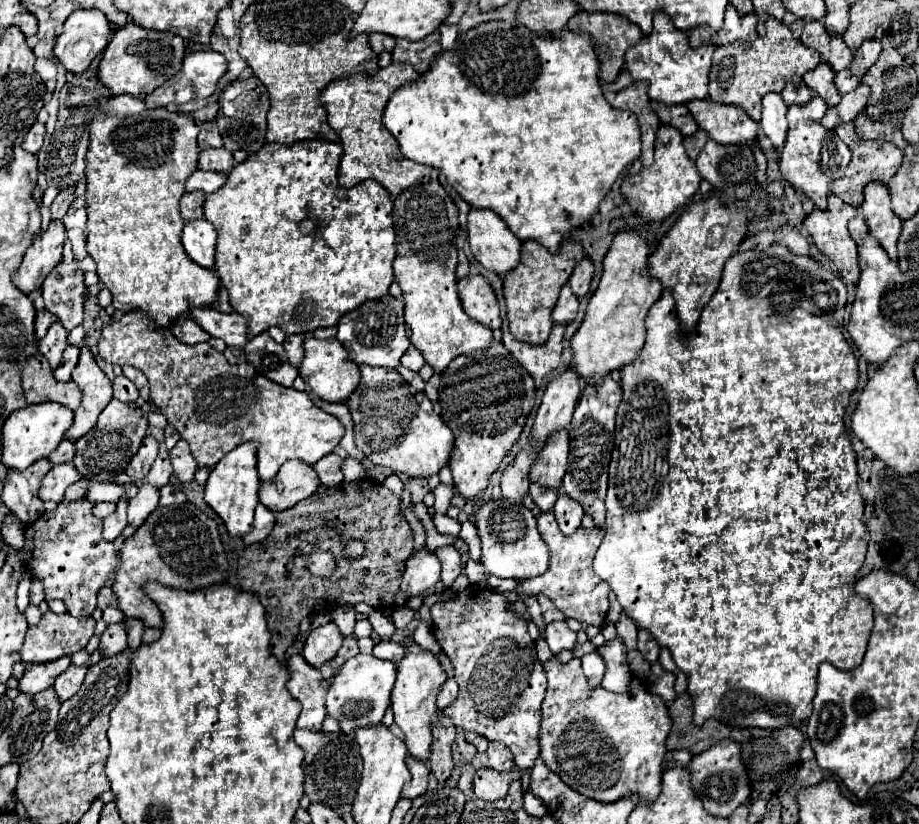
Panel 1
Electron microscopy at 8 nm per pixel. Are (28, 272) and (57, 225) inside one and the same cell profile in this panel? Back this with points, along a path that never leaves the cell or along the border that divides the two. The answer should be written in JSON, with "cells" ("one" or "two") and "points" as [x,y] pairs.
{"cells":"one","points":[[40,259]]}

